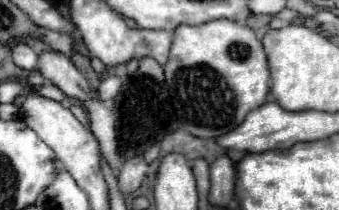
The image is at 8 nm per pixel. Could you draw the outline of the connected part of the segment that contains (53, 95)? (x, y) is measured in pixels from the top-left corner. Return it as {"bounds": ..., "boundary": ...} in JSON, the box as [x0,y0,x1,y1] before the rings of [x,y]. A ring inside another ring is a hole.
{"bounds":[36,85,66,101],"boundary":[[[42,85],[42,87],[36,87],[36,93],[42,95],[42,97],[46,97],[46,99],[52,99],[52,101],[62,101],[62,99],[66,99],[64,93],[62,93],[58,87],[54,87],[54,85]]]}

